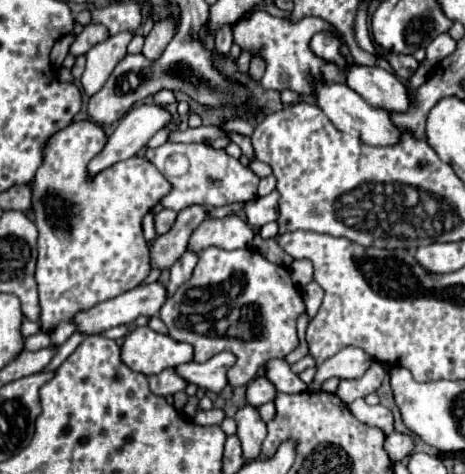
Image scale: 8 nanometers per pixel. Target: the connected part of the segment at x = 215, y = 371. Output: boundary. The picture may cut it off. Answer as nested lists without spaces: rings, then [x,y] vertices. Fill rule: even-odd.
[[[224,351],[224,353],[214,355],[206,363],[192,361],[192,363],[186,363],[186,365],[178,365],[176,371],[178,371],[178,375],[186,377],[188,383],[196,383],[202,389],[218,393],[228,383],[226,373],[234,363],[236,363],[236,355]]]

